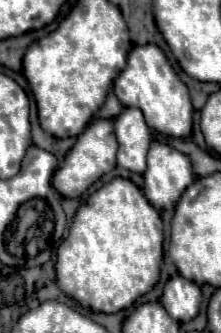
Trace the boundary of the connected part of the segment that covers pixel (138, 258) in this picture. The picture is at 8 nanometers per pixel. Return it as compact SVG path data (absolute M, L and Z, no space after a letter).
M115 178L113 182L99 188L95 194L87 198L87 202L77 210L69 236L57 248L57 284L59 288L73 298L83 308L91 308L95 312L115 314L121 312L133 302L147 294L159 280L159 266L163 262L163 224L159 212L149 206L143 192L125 178Z

